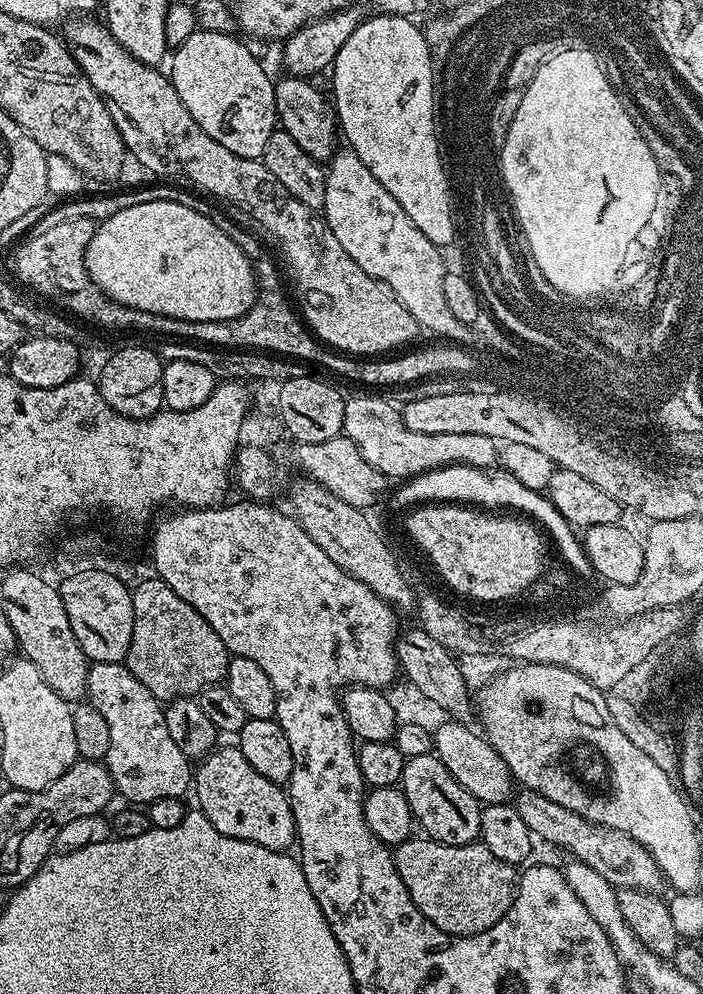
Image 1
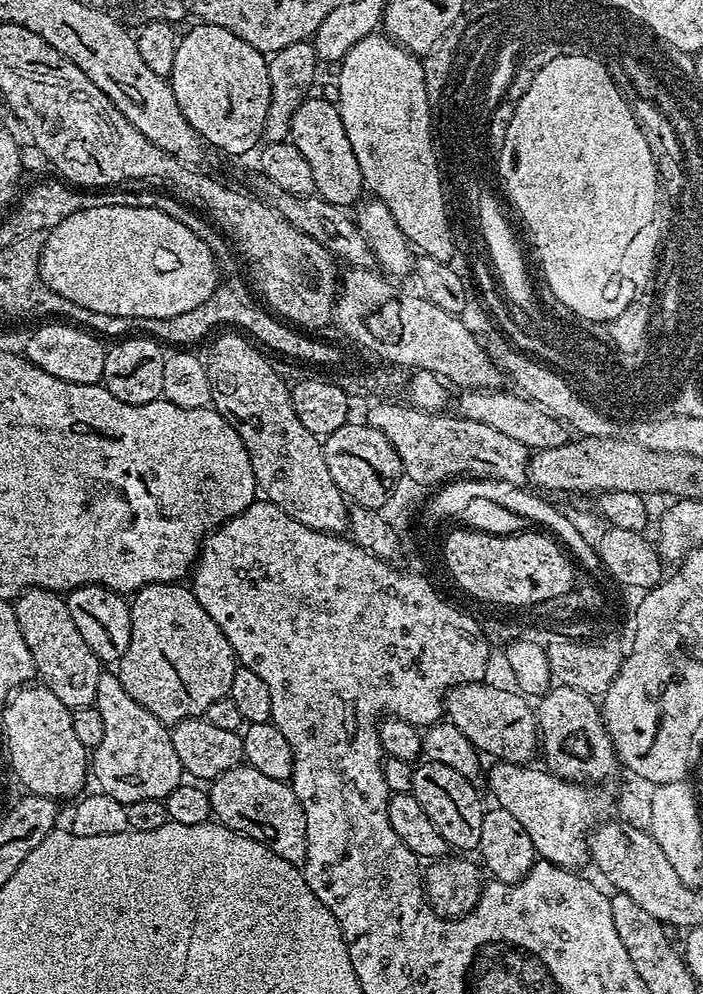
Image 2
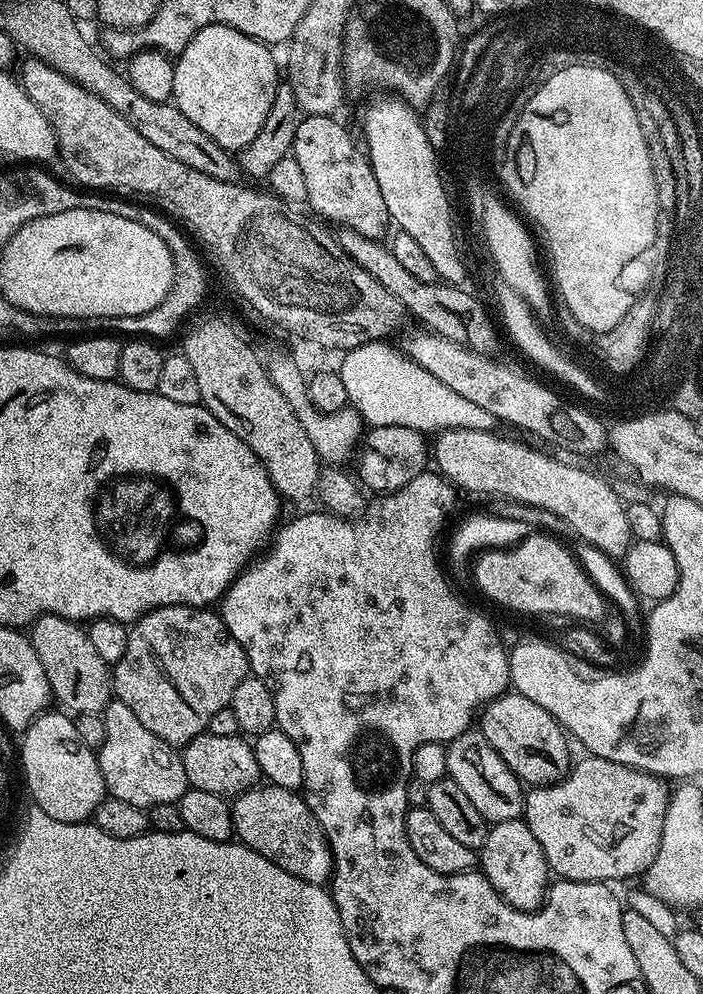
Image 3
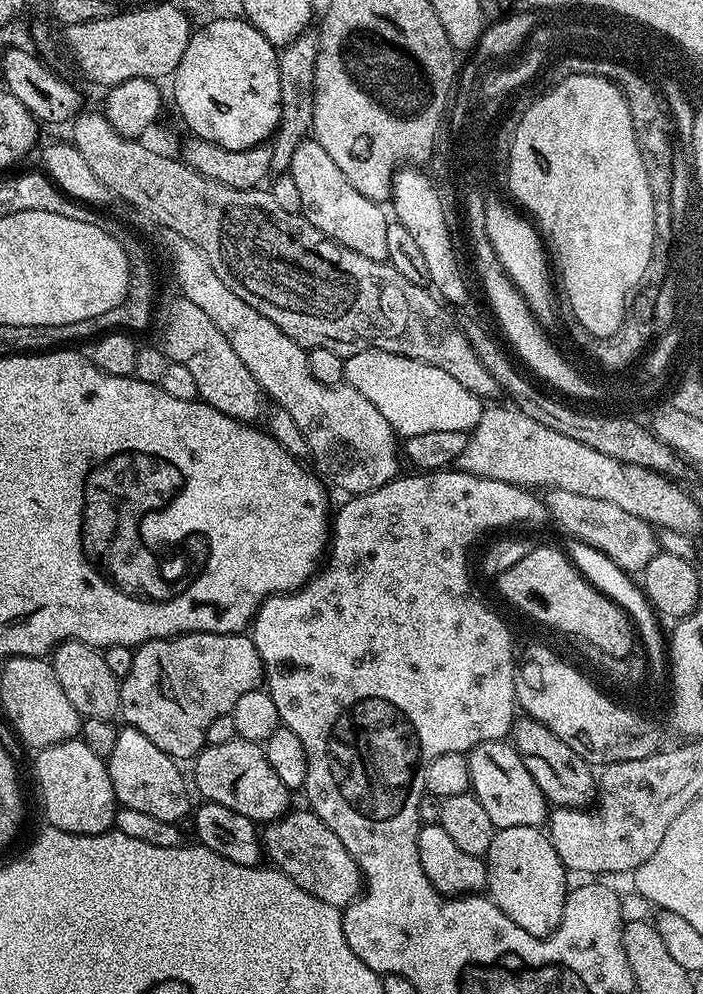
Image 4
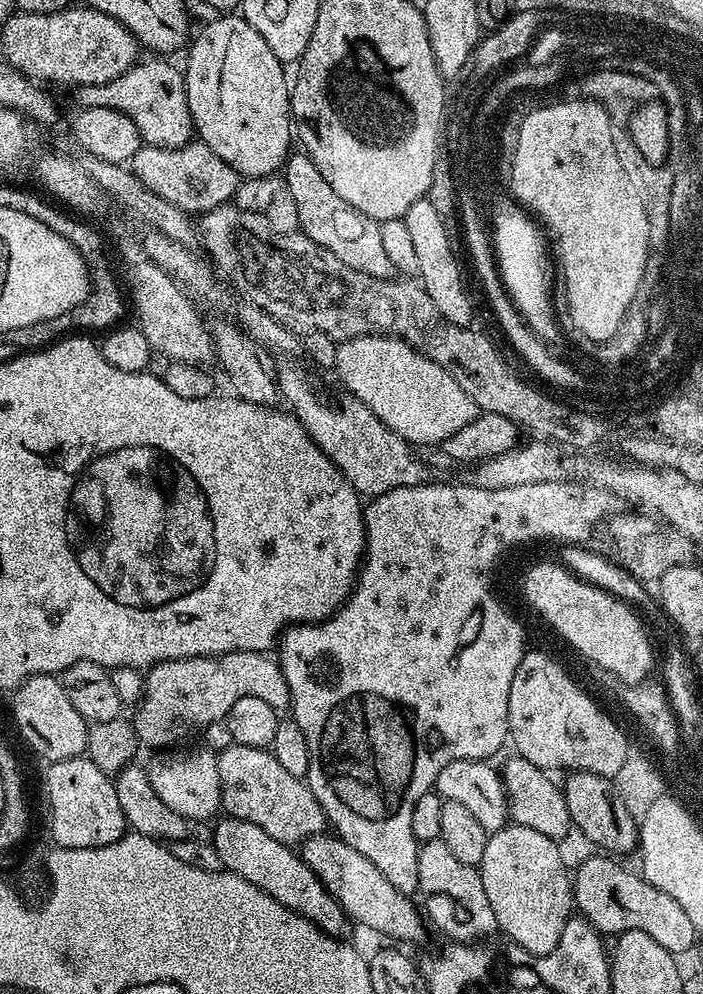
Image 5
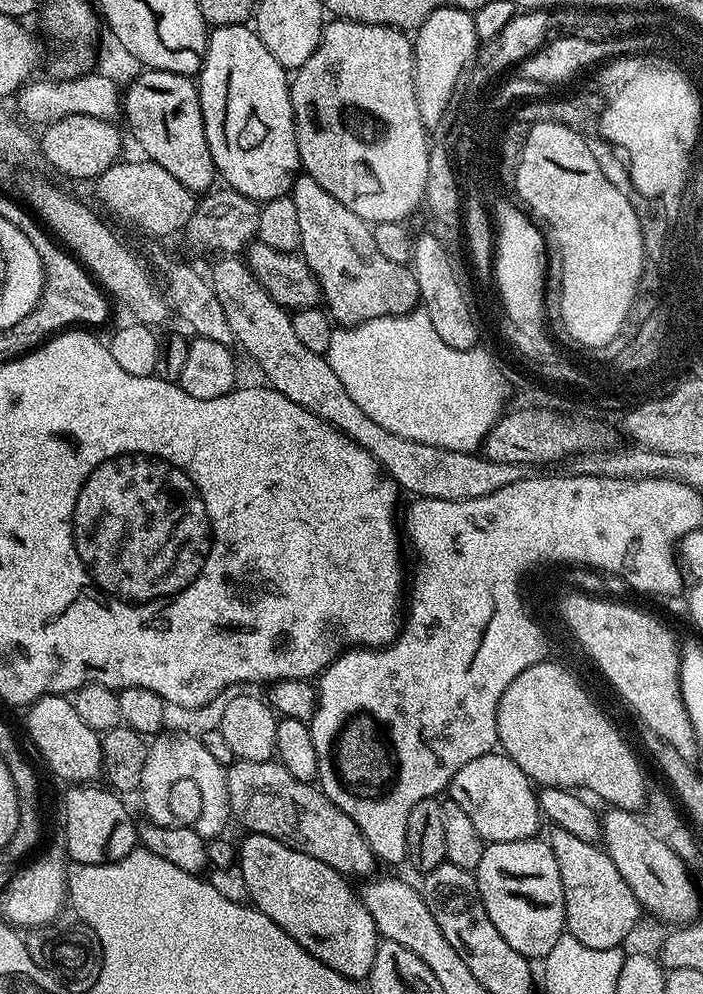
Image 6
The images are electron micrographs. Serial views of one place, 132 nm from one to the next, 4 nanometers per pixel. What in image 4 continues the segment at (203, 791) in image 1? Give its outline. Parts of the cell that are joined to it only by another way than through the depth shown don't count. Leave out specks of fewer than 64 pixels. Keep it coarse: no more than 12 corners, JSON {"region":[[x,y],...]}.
{"region":[[311,810],[262,828],[262,852],[306,894],[345,909],[360,867]]}

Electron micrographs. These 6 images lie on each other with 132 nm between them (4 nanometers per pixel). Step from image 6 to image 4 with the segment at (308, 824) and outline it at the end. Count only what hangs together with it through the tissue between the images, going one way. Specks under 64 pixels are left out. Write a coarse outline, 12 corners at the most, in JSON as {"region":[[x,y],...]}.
{"region":[[237,738],[194,757],[207,803],[257,822],[289,811],[263,747]]}

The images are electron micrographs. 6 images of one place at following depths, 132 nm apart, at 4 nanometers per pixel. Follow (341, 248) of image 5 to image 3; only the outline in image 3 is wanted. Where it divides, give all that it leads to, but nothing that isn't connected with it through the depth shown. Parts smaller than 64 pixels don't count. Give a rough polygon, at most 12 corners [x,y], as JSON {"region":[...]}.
{"region":[[305,115],[290,155],[307,207],[380,240],[390,217],[361,145]]}

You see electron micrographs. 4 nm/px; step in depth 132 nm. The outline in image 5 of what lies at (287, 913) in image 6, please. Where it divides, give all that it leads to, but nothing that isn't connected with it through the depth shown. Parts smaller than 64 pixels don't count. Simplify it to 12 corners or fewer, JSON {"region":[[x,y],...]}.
{"region":[[215,821],[225,869],[339,937],[342,906],[262,826]]}

